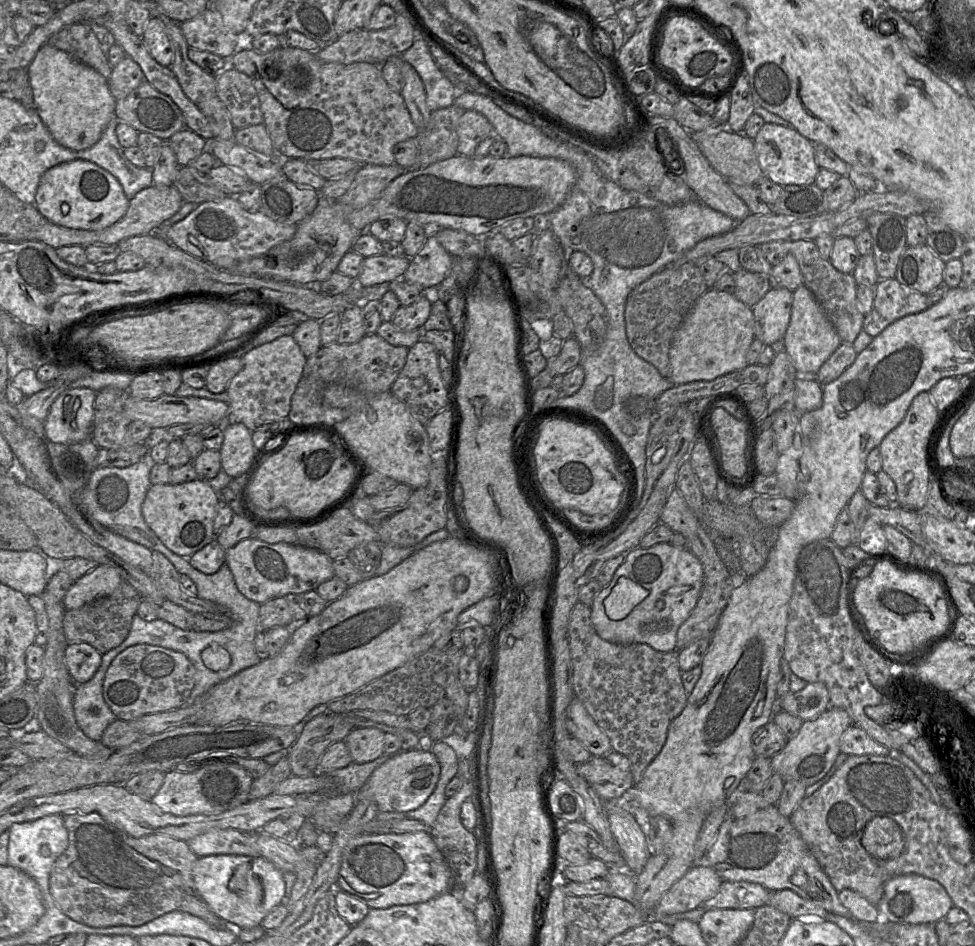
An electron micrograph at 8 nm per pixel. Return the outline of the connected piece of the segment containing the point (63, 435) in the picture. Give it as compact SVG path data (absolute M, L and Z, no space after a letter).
M67 388L52 403L44 421L46 437L55 443L72 444L91 437L96 392Z

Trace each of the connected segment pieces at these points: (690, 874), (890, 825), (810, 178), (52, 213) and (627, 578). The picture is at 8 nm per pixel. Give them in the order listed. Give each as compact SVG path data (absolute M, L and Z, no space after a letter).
M693 865L671 888L664 893L654 909L655 916L687 912L701 906L719 890L723 880L712 867Z
M876 816L866 824L861 844L871 856L891 860L902 853L905 837L895 821L885 816Z
M765 123L753 141L762 172L774 183L786 186L815 182L820 168L816 163L813 143L796 129Z
M73 160L48 169L41 177L34 206L53 224L71 229L98 231L119 221L129 199L119 181L108 171L86 160Z
M671 543L632 549L616 570L611 582L594 598L590 606L592 625L602 639L612 643L647 644L659 652L675 651L677 631L695 608L703 580L703 566L690 550L679 549Z

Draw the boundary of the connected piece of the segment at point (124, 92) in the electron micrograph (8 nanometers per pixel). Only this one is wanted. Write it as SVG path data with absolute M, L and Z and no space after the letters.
M126 56L112 67L109 78L110 92L115 100L124 99L144 80L140 66L131 57Z

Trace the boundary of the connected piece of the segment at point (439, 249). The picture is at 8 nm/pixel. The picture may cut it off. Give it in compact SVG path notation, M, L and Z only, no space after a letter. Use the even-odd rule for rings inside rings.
M429 235L419 252L410 259L403 279L422 289L438 286L448 275L453 256L439 243L435 235Z

